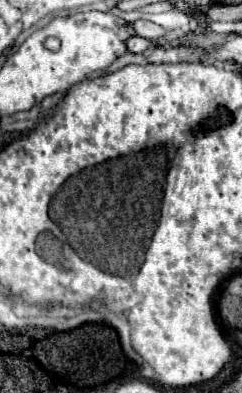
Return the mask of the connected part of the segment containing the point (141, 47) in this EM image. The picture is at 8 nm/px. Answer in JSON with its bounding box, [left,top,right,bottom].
[127,35,153,53]

